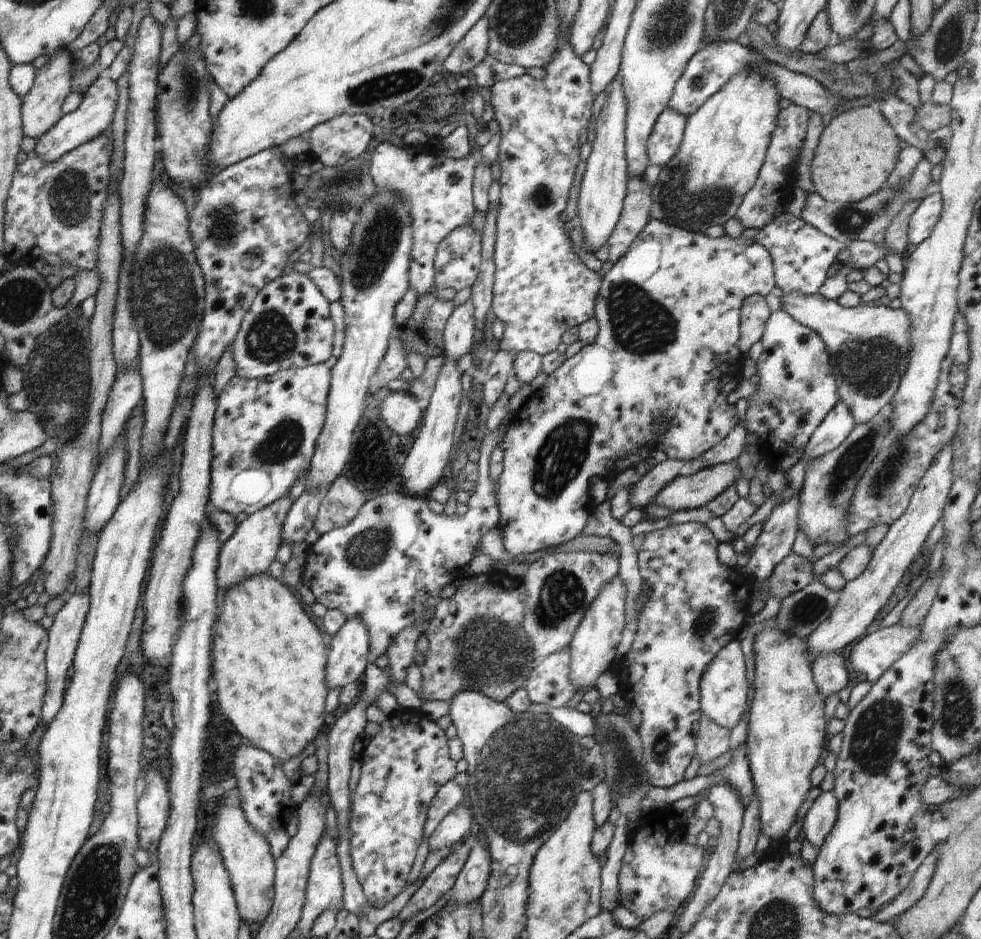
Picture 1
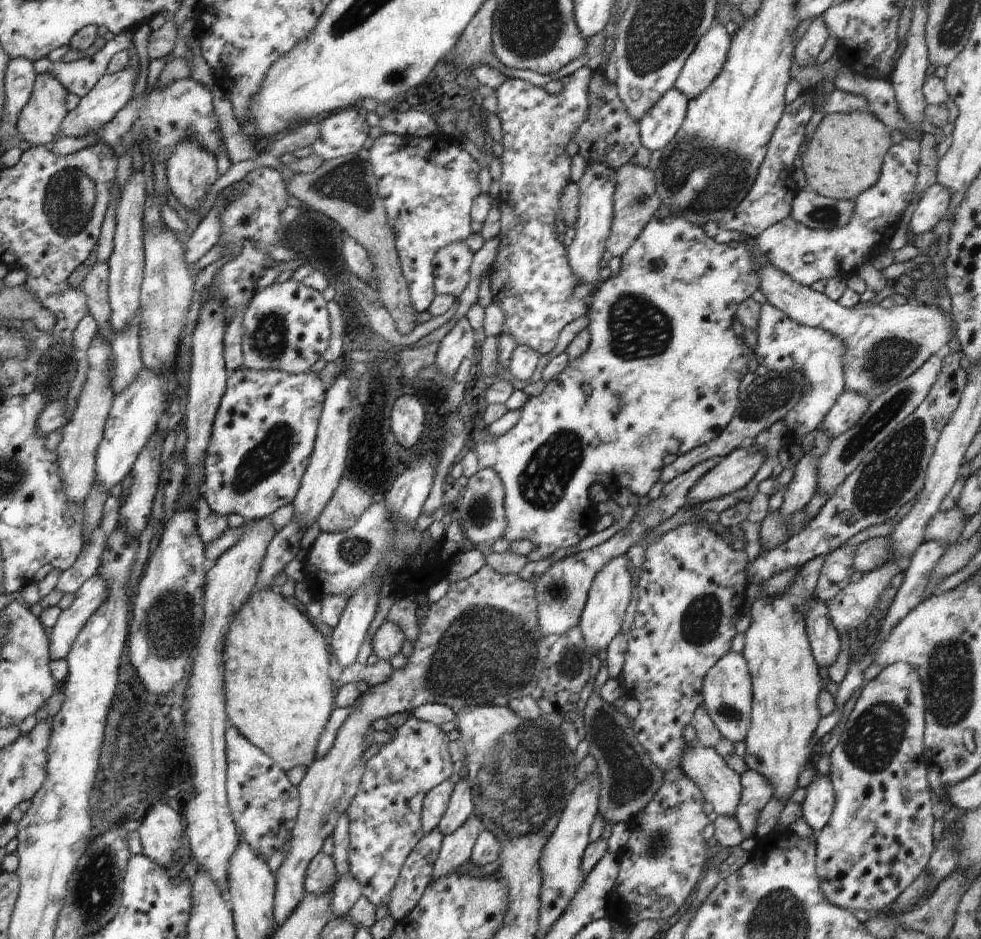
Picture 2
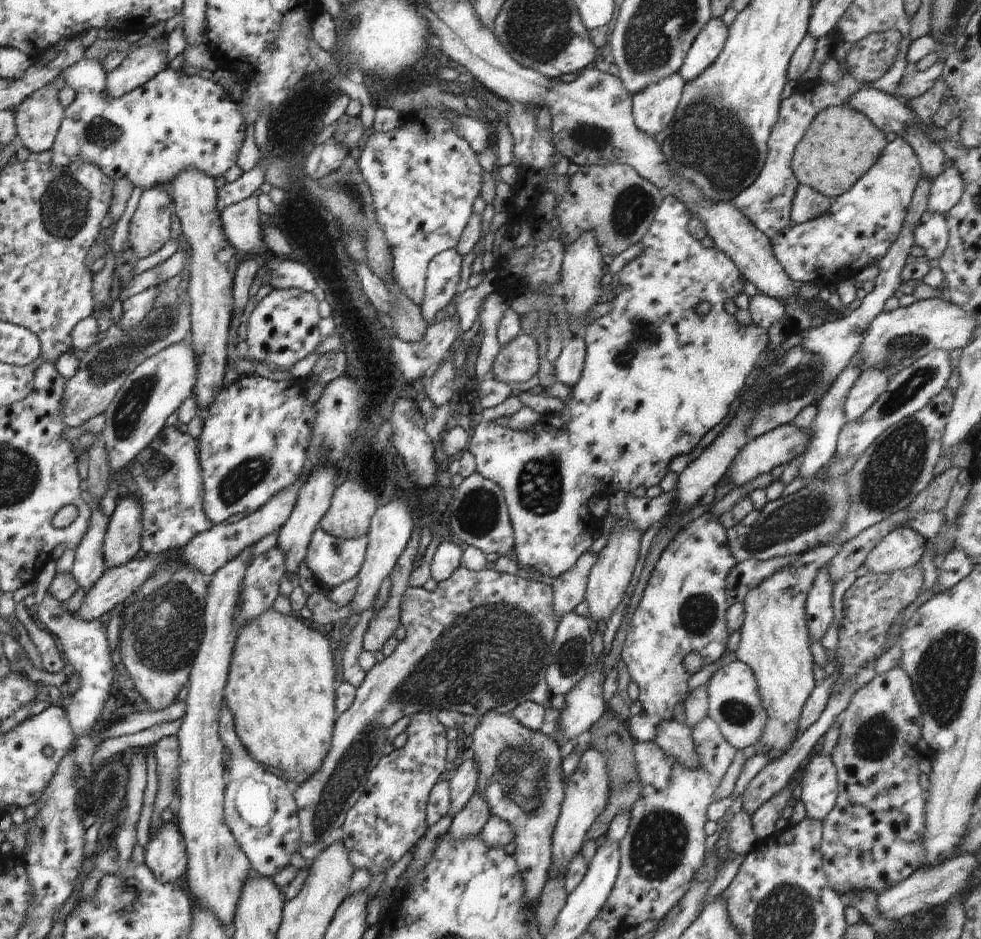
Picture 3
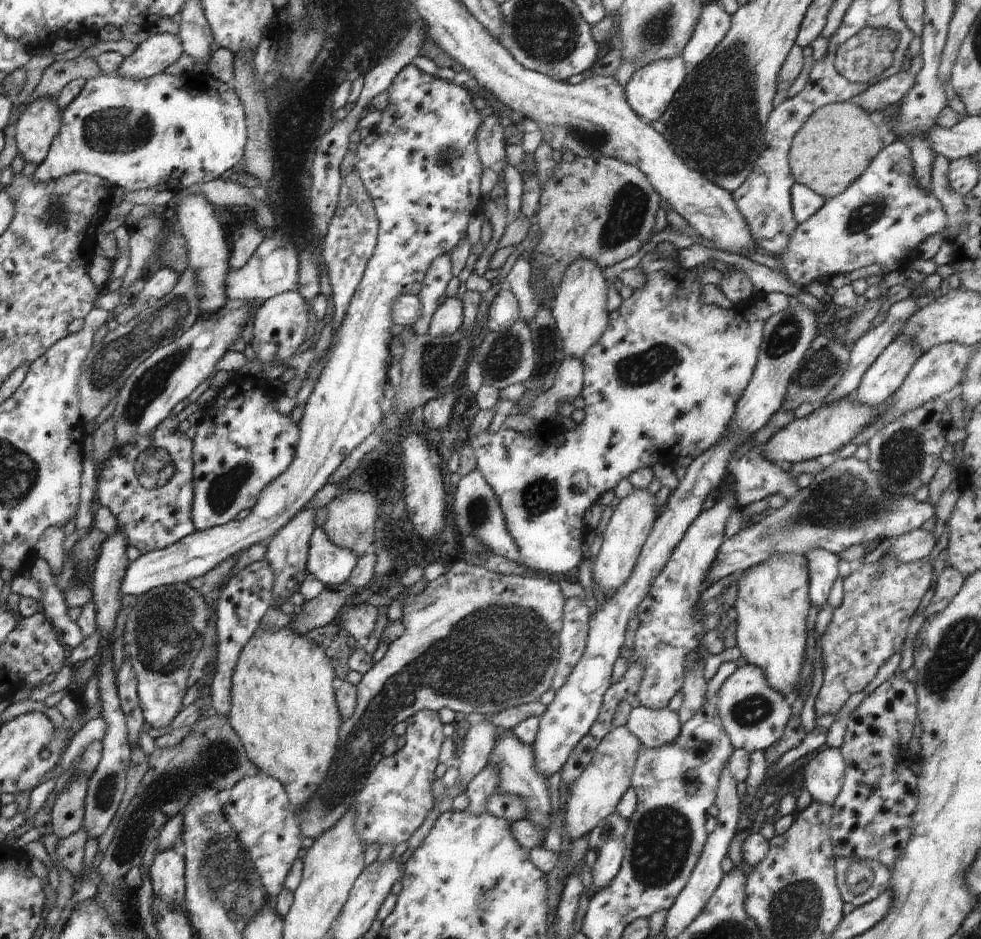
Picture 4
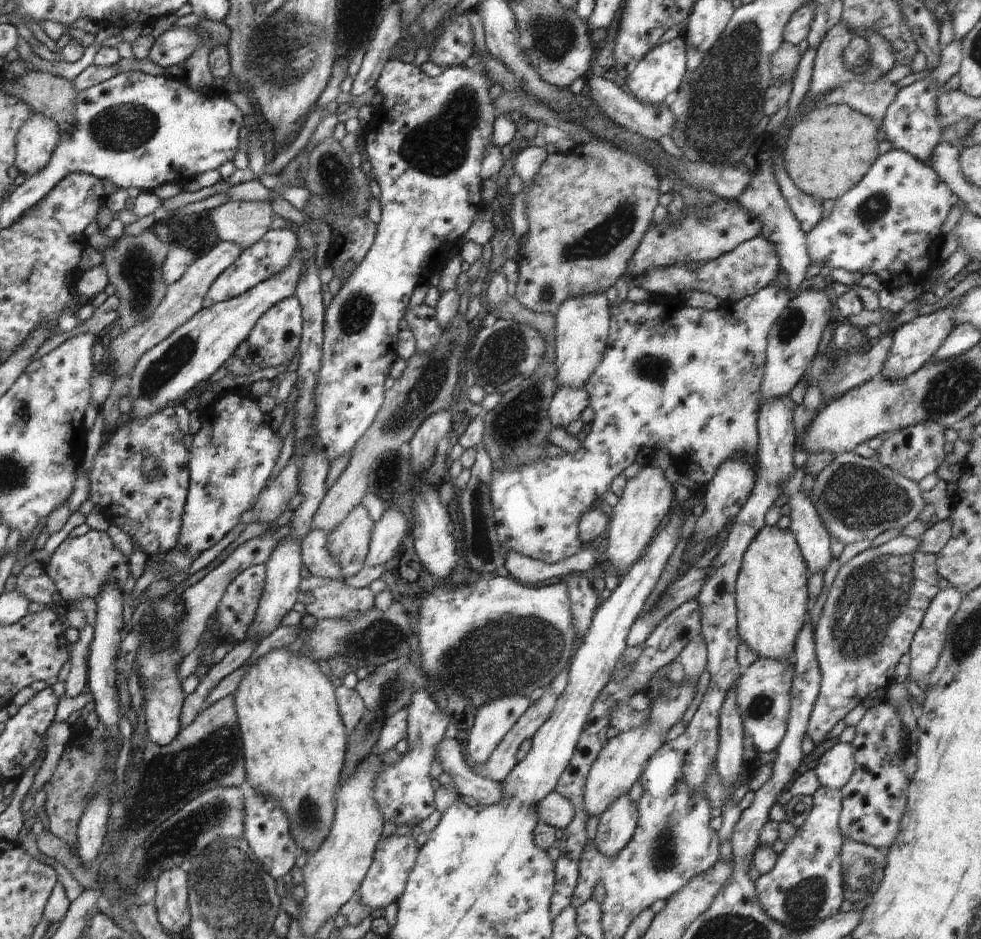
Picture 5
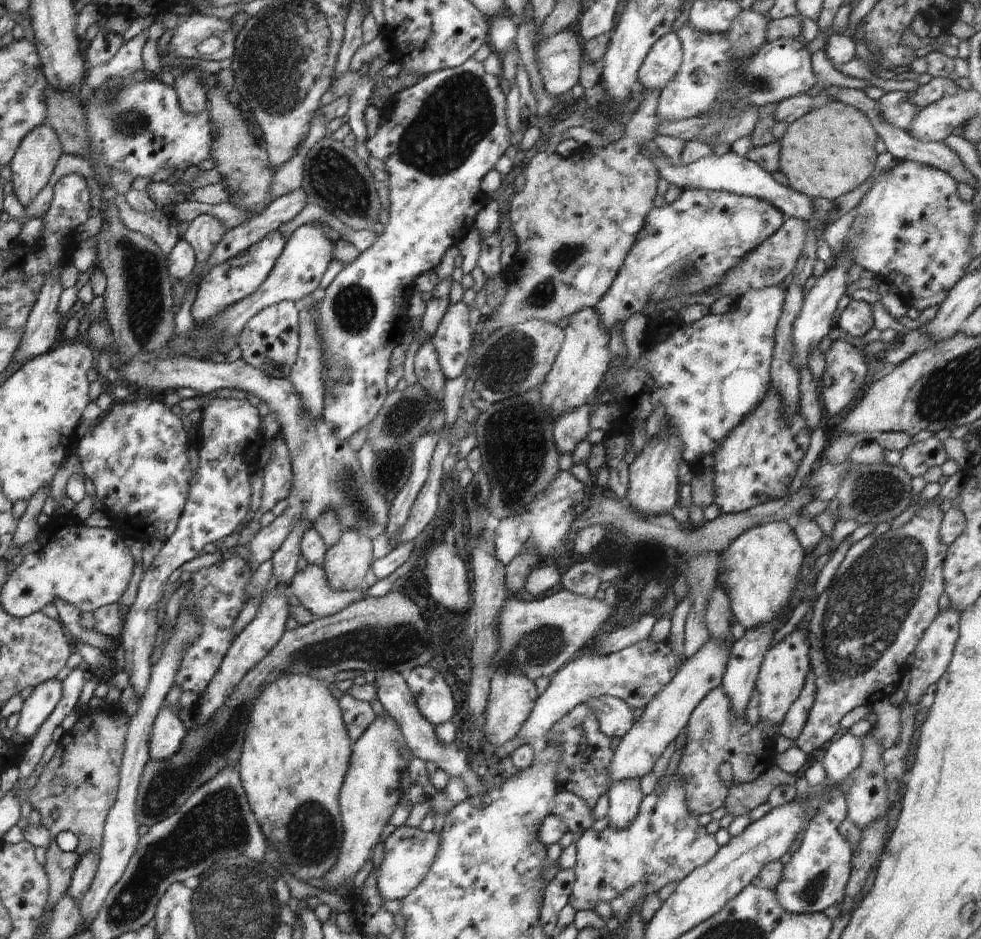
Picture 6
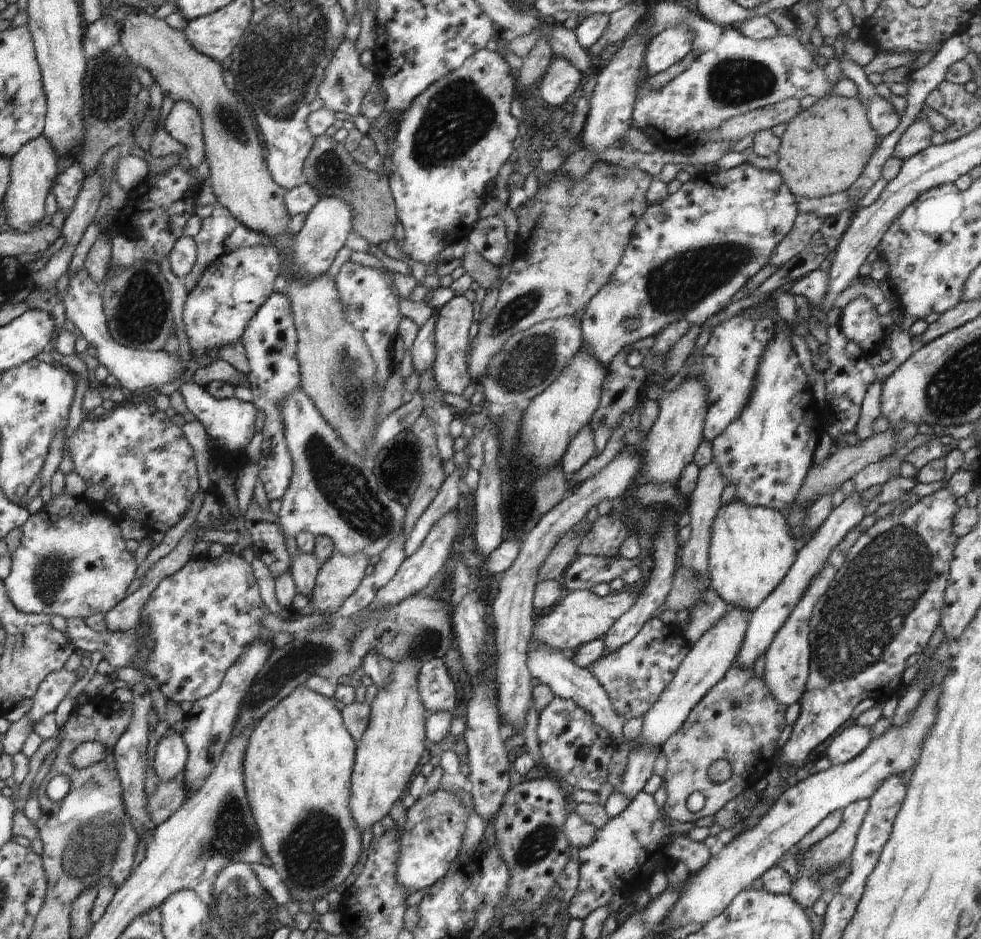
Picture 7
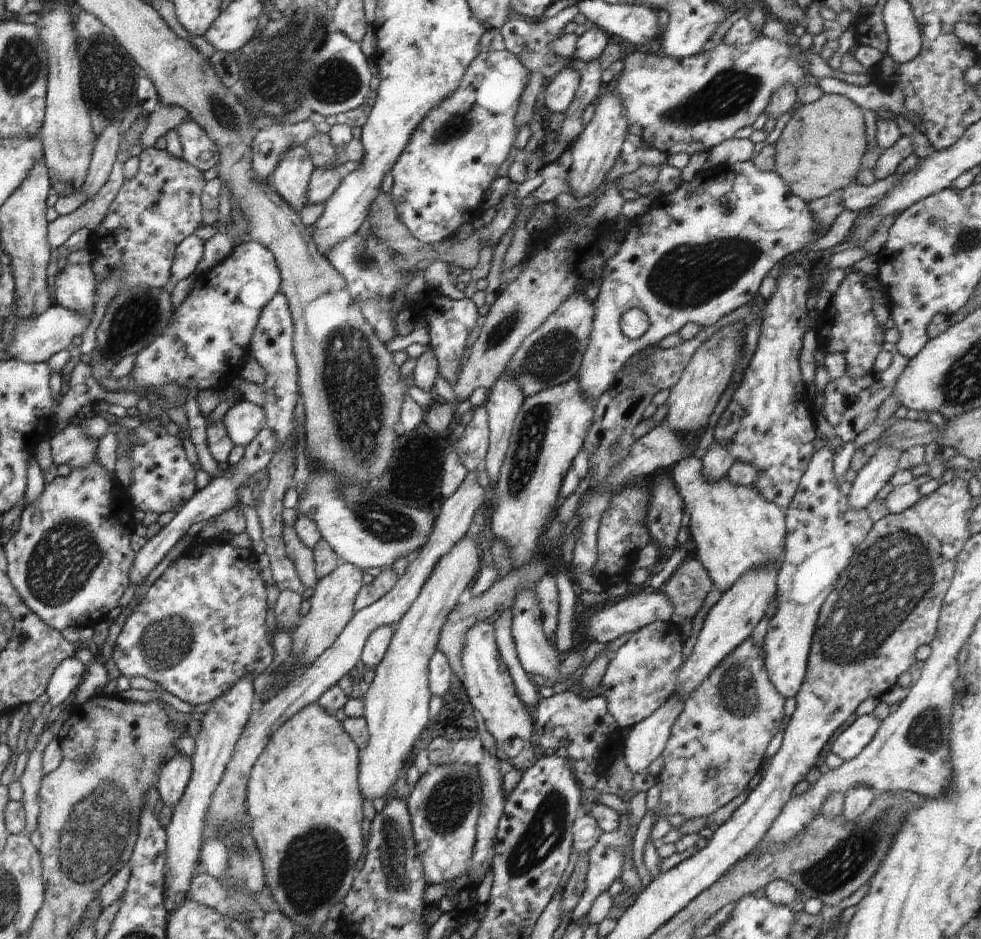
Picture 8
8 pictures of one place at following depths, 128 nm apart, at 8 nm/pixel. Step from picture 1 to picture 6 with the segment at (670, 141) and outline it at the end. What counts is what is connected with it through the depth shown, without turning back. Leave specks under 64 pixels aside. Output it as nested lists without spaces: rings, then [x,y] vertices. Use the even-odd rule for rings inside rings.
[[[674,31],[659,38],[638,71],[639,90],[662,90],[680,68],[682,42]]]

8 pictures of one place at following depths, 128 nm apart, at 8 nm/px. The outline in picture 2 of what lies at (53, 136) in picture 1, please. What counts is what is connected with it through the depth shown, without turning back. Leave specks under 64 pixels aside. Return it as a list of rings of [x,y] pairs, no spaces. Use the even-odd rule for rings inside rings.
[[[130,67],[124,68],[124,70],[120,70],[120,72],[114,74],[107,72],[96,82],[96,86],[84,98],[80,99],[78,106],[74,110],[71,110],[66,115],[66,118],[62,120],[59,136],[64,136],[64,138],[80,138],[80,136],[90,134],[92,130],[102,128],[104,124],[108,124],[114,118],[114,114],[118,114],[126,106],[126,102],[130,98],[133,98],[132,94],[134,94],[139,74],[140,68],[136,71]]]

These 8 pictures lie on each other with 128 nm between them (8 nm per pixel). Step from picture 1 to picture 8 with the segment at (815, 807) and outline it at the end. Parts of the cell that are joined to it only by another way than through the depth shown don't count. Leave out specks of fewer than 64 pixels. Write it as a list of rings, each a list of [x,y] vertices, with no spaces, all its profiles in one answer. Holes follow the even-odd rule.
[[[873,713],[858,716],[848,728],[836,736],[831,752],[844,761],[857,757],[872,742],[880,723],[880,718]]]

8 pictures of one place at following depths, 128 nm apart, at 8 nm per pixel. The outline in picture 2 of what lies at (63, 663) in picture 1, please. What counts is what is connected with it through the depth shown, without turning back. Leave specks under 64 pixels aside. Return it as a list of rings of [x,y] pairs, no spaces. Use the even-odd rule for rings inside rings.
[[[100,574],[82,583],[71,606],[61,612],[57,623],[49,630],[51,660],[65,660],[82,627],[108,596],[106,578]]]

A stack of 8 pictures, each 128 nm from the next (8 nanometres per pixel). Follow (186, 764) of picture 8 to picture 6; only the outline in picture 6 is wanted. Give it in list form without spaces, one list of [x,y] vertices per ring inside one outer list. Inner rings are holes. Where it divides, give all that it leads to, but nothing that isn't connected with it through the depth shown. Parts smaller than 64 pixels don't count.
[[[162,705],[156,715],[149,740],[152,760],[166,760],[180,752],[188,728],[172,706]]]

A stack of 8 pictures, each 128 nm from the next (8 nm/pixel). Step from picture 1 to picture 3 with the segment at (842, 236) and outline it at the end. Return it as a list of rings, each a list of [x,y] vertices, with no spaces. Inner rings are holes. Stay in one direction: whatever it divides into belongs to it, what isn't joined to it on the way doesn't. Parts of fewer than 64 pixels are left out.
[[[799,184],[791,204],[791,223],[804,223],[824,216],[832,204],[834,204],[833,198]]]

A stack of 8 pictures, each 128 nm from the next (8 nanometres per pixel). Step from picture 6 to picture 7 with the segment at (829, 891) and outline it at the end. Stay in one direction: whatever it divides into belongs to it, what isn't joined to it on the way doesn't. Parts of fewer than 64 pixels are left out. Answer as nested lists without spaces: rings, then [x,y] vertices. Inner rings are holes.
[[[862,798],[848,804],[843,808],[843,818],[840,820],[840,826],[831,834],[825,836],[824,839],[818,841],[810,847],[810,850],[804,854],[804,860],[798,866],[798,878],[792,882],[792,890],[790,896],[795,900],[803,909],[812,908],[814,902],[822,896],[822,886],[820,886],[820,878],[830,876],[840,864],[844,864],[848,858],[851,857],[854,850],[855,842],[860,832],[860,825],[866,816],[869,809],[869,799]]]

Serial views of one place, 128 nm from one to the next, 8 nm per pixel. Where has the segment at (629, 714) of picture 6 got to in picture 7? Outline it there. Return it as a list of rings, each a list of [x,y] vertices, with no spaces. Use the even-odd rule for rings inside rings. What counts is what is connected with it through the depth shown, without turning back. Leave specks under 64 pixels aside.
[[[528,642],[526,656],[528,656],[528,658],[526,658],[526,666],[528,666],[528,670],[530,670],[530,674],[532,674],[534,678],[538,678],[541,684],[546,684],[555,696],[572,700],[572,702],[576,702],[580,708],[584,708],[584,710],[590,712],[596,724],[604,726],[604,730],[606,730],[616,742],[623,742],[624,732],[622,728],[624,728],[625,724],[624,718],[612,708],[608,694],[606,694],[602,685],[598,684],[598,680],[592,676],[592,672],[590,672],[587,667],[580,668],[576,666],[576,664],[566,658],[562,652],[552,650],[550,646],[538,644],[538,642]]]

